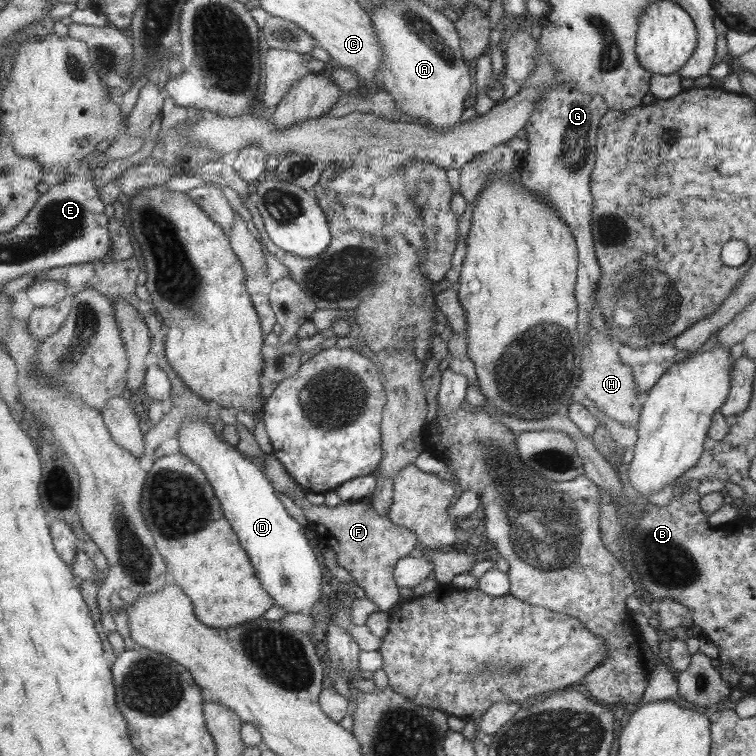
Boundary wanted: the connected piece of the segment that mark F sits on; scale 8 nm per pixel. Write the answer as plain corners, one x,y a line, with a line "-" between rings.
272,453
263,456
261,469
265,469
265,474
278,491
299,506
308,522
307,527
314,532
317,542
320,546
329,546
333,550
337,564
351,574
355,585
363,589
366,599
376,604
379,611
388,612
393,608
399,601
399,589
393,582
393,567
400,558
414,554
416,536
413,532
397,527
386,515
375,514
369,504
361,502
349,504
341,501
337,506
327,507
323,503
320,505
309,503
304,497
302,488

